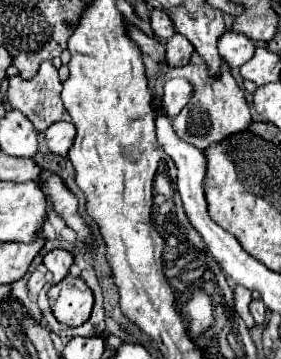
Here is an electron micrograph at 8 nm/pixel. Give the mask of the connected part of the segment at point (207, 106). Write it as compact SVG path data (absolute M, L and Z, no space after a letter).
M194 51L192 61L186 67L170 68L166 67L162 70L166 79L184 78L190 79L190 83L194 85L194 99L190 99L190 103L182 109L182 113L178 117L172 119L174 129L178 131L178 137L192 143L194 147L206 151L210 145L226 141L230 135L234 133L242 133L250 127L252 117L244 99L242 89L236 85L234 77L230 75L230 67L224 63L226 71L222 73L222 79L210 79L206 75L206 63L202 63L202 59L198 59L198 53Z

